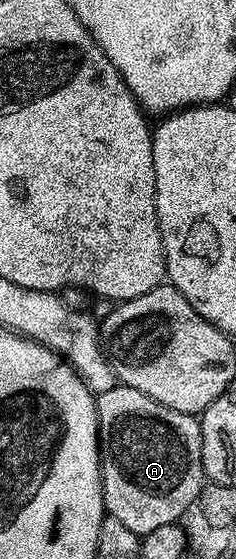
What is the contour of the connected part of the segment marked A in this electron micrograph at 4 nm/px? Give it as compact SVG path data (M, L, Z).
M115 385L104 394L97 396L98 404L98 459L102 462L102 506L105 514L116 518L130 529L132 533L143 536L152 533L152 529L161 529L164 525L172 525L181 520L181 515L191 506L197 504L198 497L204 486L204 472L202 469L202 425L195 416L176 413L176 409L168 409L168 405L160 405L160 401L152 401L140 389Z

